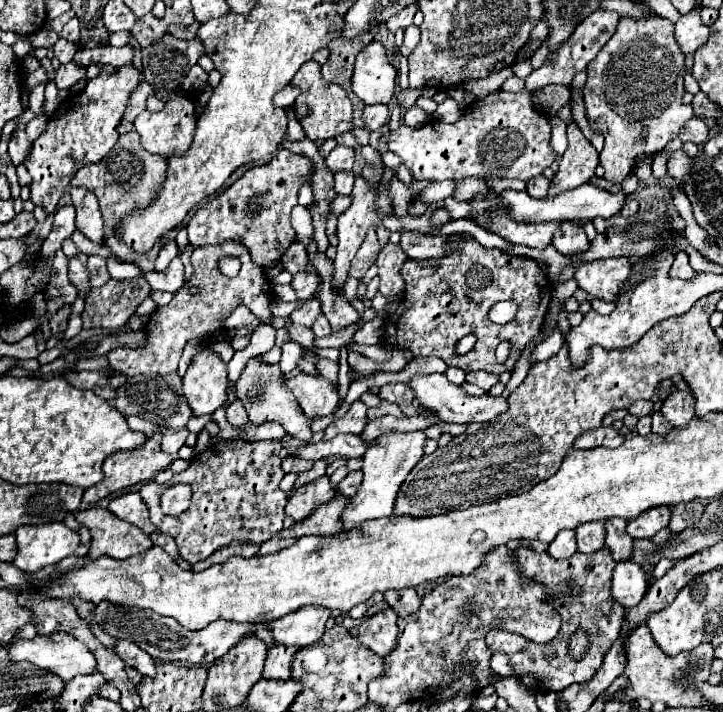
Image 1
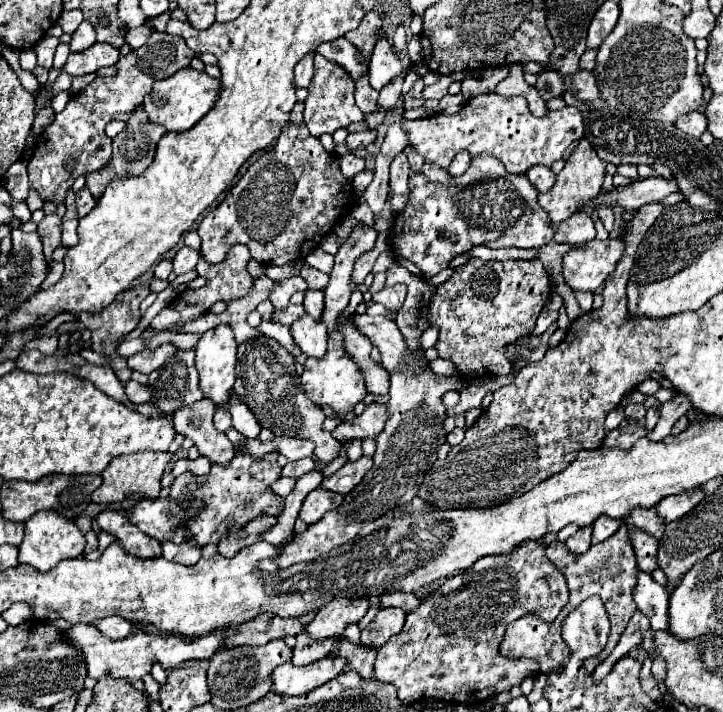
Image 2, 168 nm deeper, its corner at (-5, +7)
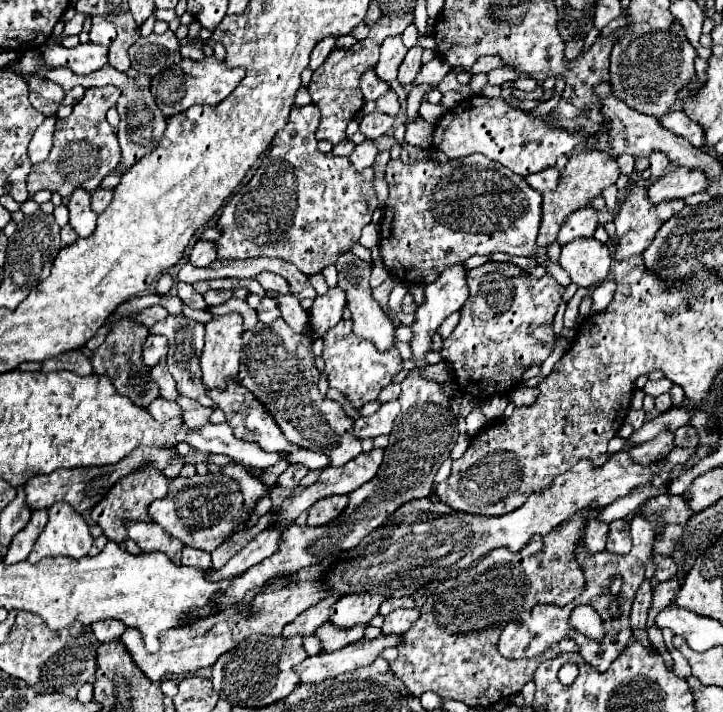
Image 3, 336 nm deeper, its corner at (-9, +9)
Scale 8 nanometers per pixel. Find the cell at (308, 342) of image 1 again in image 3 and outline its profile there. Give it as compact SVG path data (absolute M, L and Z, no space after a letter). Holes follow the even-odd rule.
M258 274L256 278L260 282L260 286L266 290L266 292L274 292L274 294L290 294L290 284L282 278L282 276L276 276L276 274Z

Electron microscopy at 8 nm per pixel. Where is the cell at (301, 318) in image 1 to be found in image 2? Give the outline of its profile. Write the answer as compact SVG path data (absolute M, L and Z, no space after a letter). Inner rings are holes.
M288 304L284 310L272 310L272 322L278 324L286 324L290 326L294 320L298 320L304 314L304 306L296 306L296 304Z

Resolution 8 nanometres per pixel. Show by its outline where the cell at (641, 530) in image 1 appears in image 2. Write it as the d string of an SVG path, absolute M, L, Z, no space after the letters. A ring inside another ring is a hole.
M692 488L690 492L682 492L678 496L668 496L660 504L656 504L656 510L666 522L672 522L672 520L678 520L680 516L688 514L694 506L698 506L702 502L702 498L704 498L704 490Z

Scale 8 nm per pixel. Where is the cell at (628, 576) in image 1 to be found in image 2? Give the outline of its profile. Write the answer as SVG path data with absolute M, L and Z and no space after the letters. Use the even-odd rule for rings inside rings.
M638 574L638 586L634 588L634 602L638 610L646 614L652 630L668 630L668 590L652 580L650 574Z

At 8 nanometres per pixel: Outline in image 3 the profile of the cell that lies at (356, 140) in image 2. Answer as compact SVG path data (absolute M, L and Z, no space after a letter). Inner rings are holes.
M372 112L372 114L368 114L368 116L364 116L360 120L360 132L368 140L376 140L382 134L386 134L392 124L394 124L394 118L392 116L386 116L382 112Z

